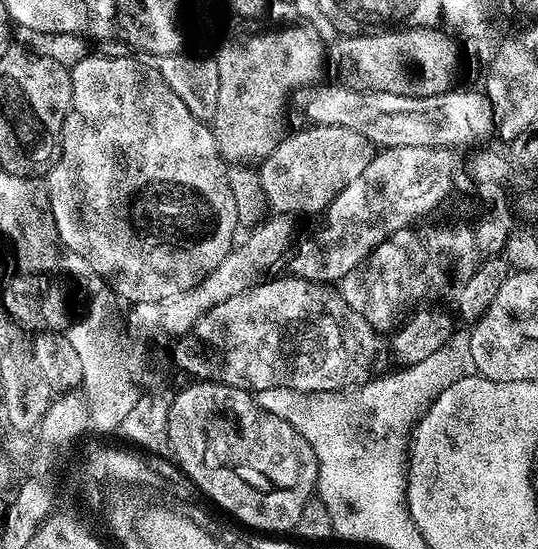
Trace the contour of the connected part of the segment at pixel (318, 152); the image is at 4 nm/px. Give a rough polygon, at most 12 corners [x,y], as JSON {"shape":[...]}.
{"shape":[[335,124],[279,139],[260,165],[275,213],[325,213],[374,145]]}

